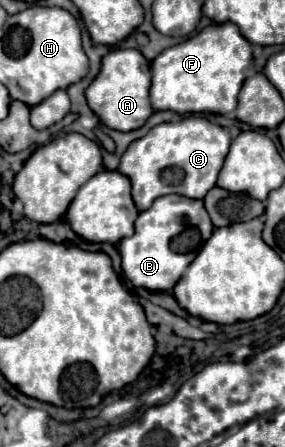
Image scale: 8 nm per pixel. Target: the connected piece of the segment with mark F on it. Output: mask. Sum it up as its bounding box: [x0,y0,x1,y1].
[151,22,251,114]

